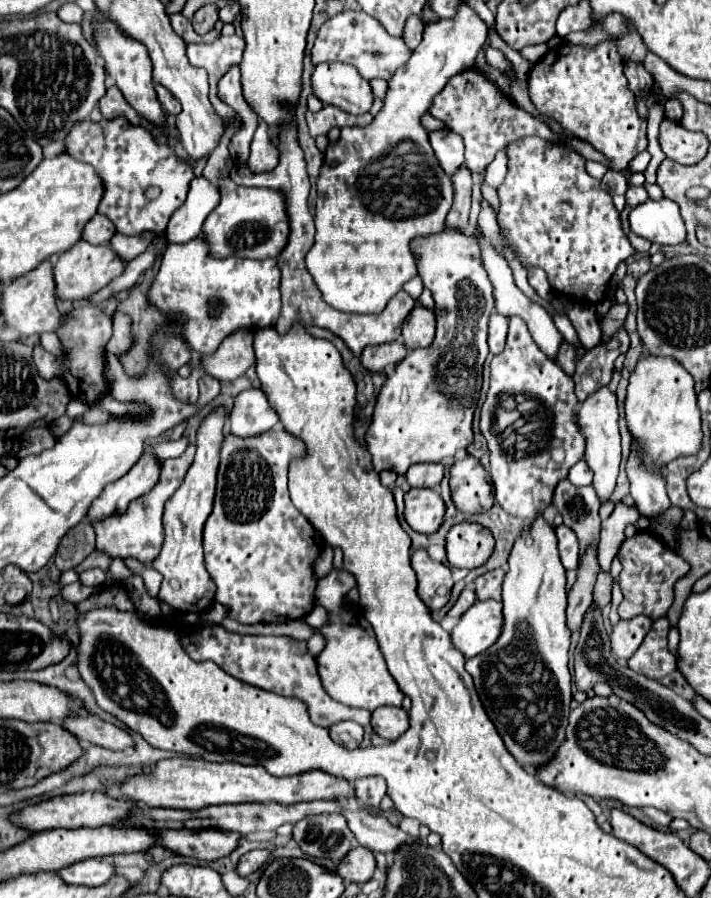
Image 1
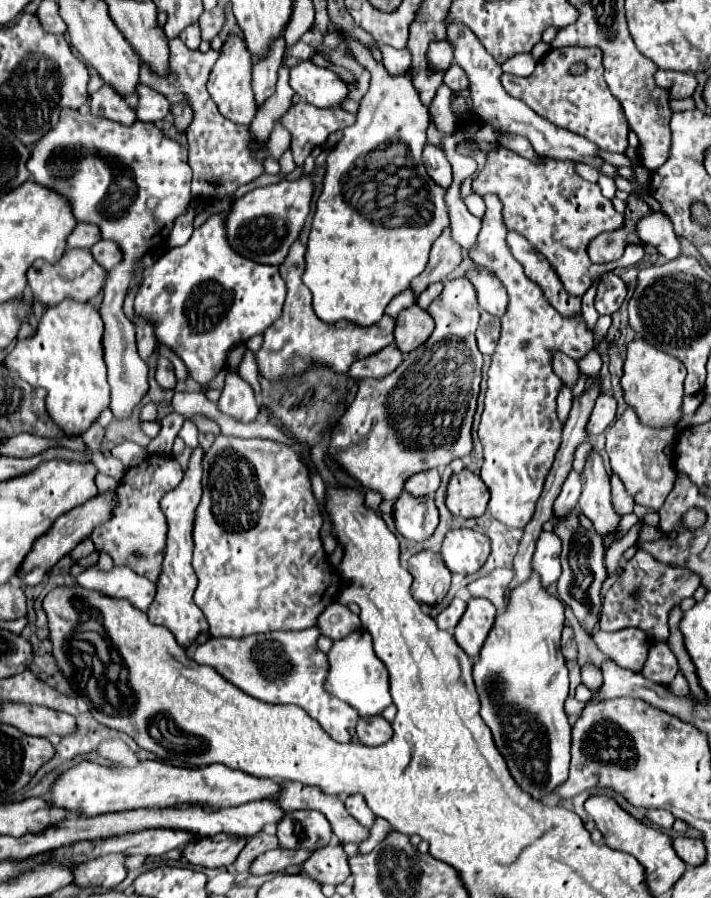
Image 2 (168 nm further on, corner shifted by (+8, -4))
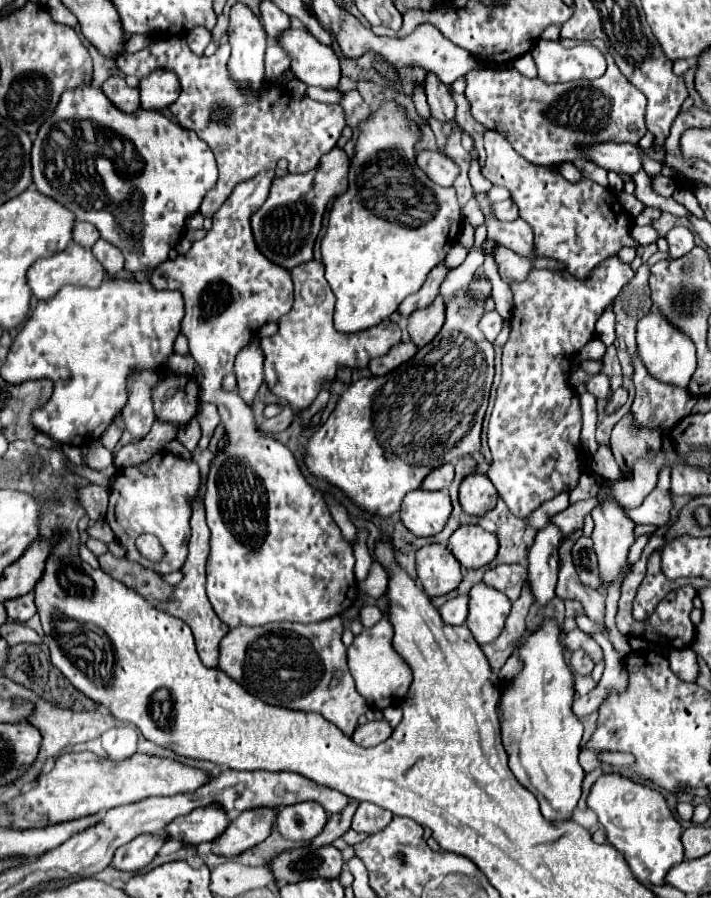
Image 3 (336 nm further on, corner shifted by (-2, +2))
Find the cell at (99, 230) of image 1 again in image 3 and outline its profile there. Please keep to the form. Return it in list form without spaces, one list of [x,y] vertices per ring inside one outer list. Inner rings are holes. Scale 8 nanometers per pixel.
[[[75,223],[73,241],[75,241],[77,245],[83,245],[85,249],[91,249],[99,237],[101,237],[101,235],[99,235],[99,231],[95,229],[95,225],[91,225],[91,223]]]

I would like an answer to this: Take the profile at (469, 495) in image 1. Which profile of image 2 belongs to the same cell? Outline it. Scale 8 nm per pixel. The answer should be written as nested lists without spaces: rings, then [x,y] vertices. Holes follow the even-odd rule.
[[[469,469],[451,475],[451,481],[447,485],[447,509],[455,517],[481,517],[487,509],[487,503],[489,489],[479,475]]]

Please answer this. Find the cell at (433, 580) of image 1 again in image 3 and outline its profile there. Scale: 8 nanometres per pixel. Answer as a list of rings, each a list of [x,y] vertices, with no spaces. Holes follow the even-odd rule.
[[[425,545],[417,551],[417,579],[433,599],[447,595],[461,583],[461,565],[443,545]]]

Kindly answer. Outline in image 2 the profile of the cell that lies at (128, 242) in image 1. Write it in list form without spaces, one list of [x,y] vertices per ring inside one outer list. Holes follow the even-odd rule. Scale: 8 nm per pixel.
[[[103,239],[91,247],[91,255],[105,271],[111,271],[123,259],[121,249],[113,241],[103,241]]]

